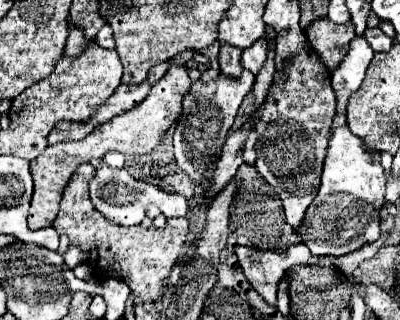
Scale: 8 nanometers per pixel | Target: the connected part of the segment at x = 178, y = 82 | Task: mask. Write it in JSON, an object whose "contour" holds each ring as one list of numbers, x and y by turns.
{"contour":[[172,66,168,70,168,74,158,84,154,84,148,98,138,108,124,112,122,116,116,116,114,120,102,124,102,128,94,130,80,142,62,142,62,144,48,146,38,158,34,158,30,162,30,174,34,178,34,196,32,196,30,214,28,214,30,230,40,230,40,228,52,226,52,222,58,214,58,204,62,200,62,192,78,166,88,164,94,158,102,158,106,152,120,152,124,156,152,152,162,142,168,128,180,118,182,100,188,94,188,88,190,88,188,72,184,68]]}

